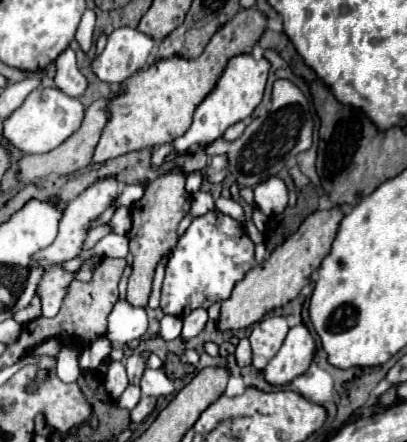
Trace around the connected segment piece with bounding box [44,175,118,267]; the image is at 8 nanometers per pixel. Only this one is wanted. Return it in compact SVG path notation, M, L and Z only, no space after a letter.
M114 175L98 179L96 183L92 183L90 187L86 187L74 201L70 201L60 217L60 227L58 227L58 237L54 239L54 243L50 247L44 249L44 259L48 265L52 267L62 267L66 261L76 259L80 255L80 251L84 249L84 239L86 239L86 229L90 229L90 225L100 217L100 213L104 213L114 199L118 197L118 181Z

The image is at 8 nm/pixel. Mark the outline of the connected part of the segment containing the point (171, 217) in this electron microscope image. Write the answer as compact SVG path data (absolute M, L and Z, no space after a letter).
M168 173L148 183L144 197L132 205L132 229L128 231L132 261L132 275L128 281L128 303L136 307L148 305L152 293L152 279L156 265L164 255L170 255L178 243L178 225L182 217L190 211L192 197L184 189L186 177L180 173Z

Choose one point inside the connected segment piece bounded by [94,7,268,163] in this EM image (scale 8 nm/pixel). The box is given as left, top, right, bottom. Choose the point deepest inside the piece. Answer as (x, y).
(156, 107)

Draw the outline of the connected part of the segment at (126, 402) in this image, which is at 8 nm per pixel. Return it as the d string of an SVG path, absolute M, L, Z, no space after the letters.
M128 385L126 391L116 399L116 405L118 407L124 407L124 409L132 409L138 401L140 401L140 387Z

